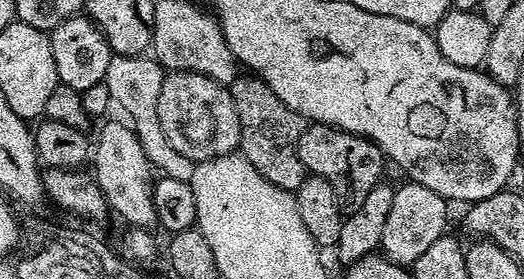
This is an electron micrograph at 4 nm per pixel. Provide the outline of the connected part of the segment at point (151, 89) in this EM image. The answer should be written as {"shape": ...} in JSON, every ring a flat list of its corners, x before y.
{"shape":[[114,54,107,67,107,75,103,84,108,89,114,104,121,107,132,119,131,127,136,131,137,138,152,165,162,176,179,179,189,183,194,174,196,162,175,151,167,141,167,135,159,124,158,101,160,88,165,78,165,70,156,58,147,55,119,56]]}

